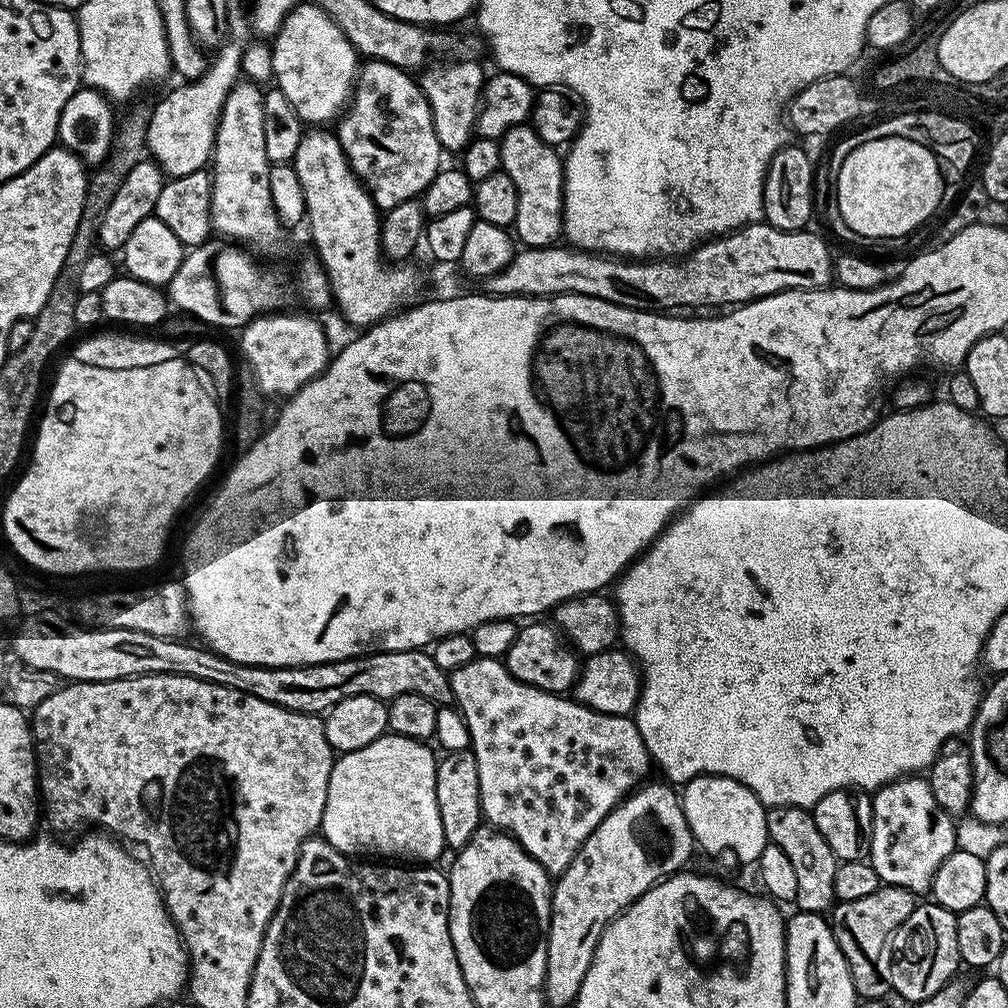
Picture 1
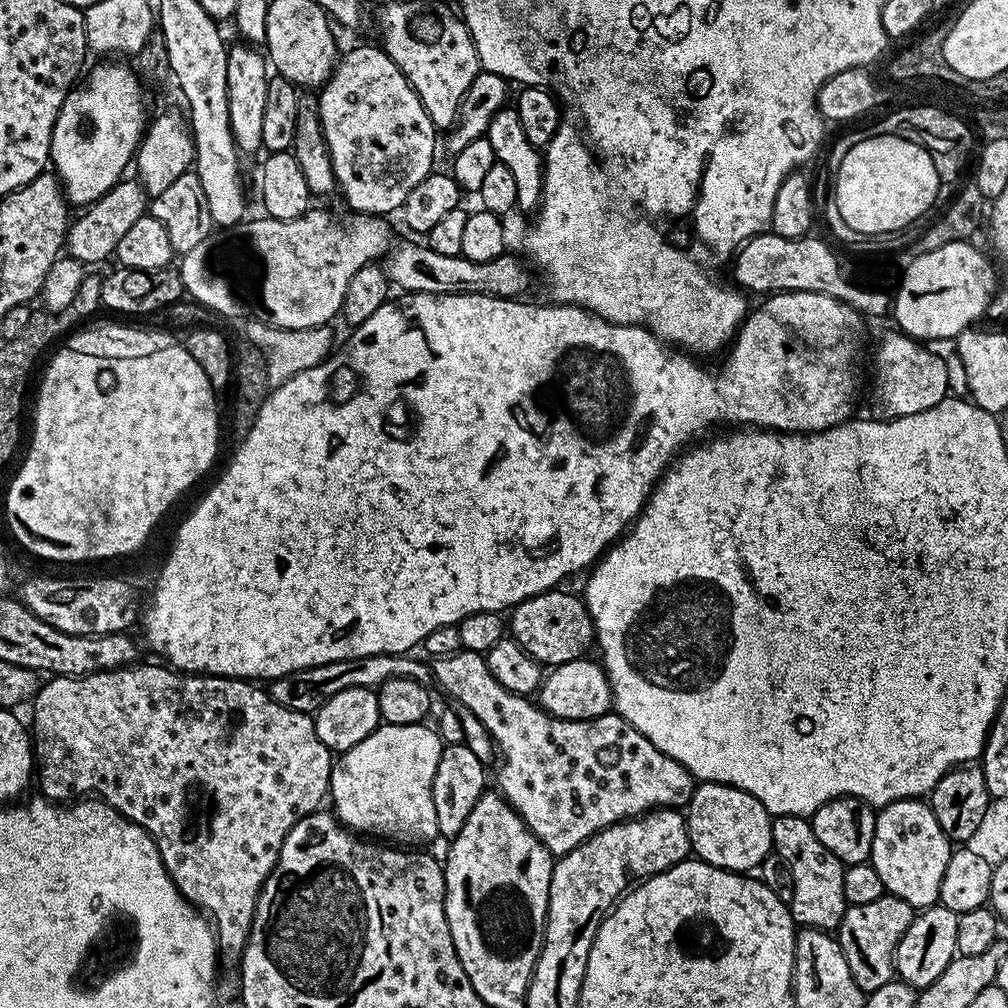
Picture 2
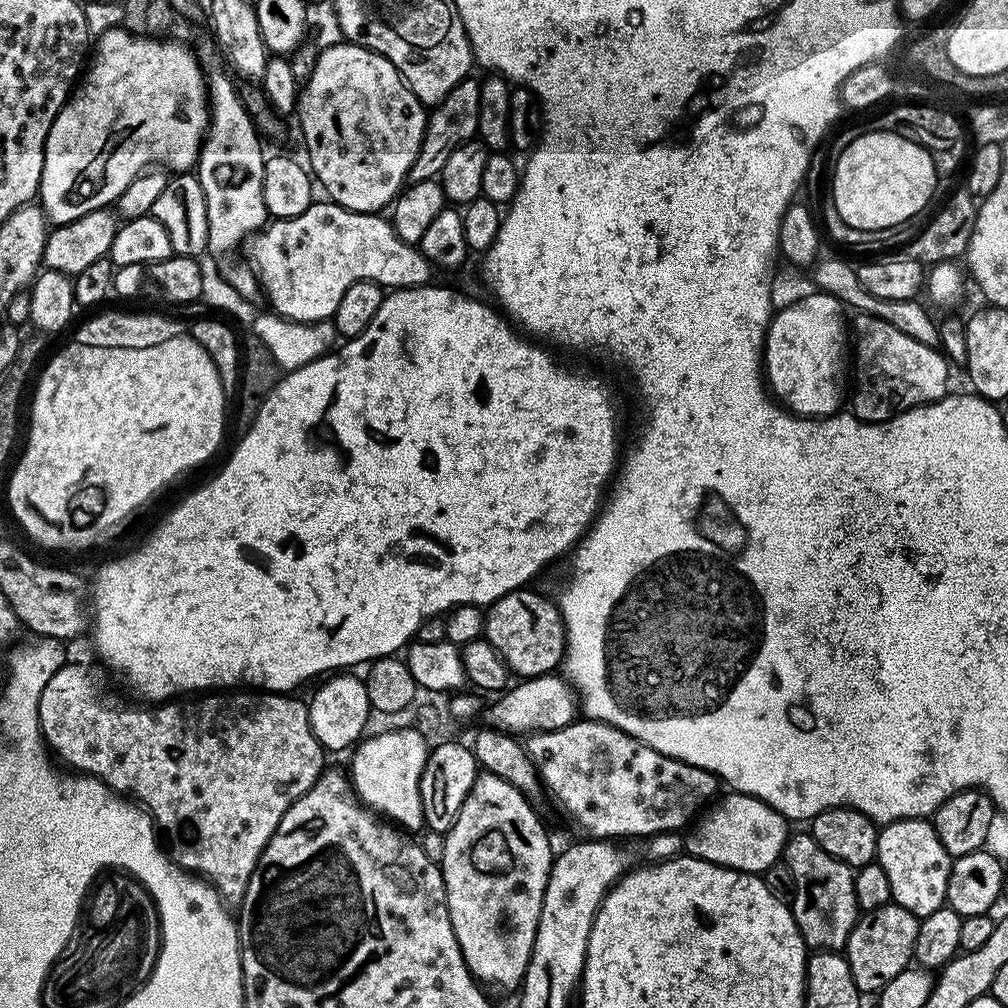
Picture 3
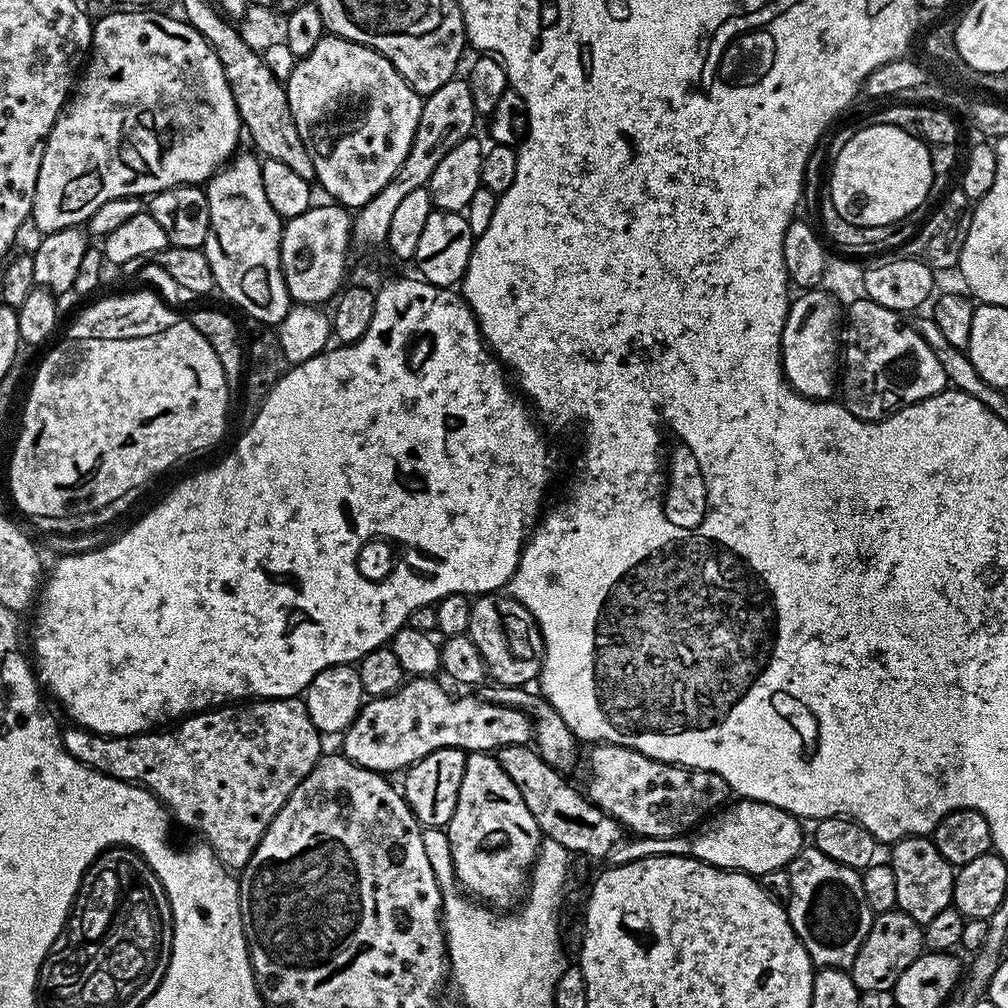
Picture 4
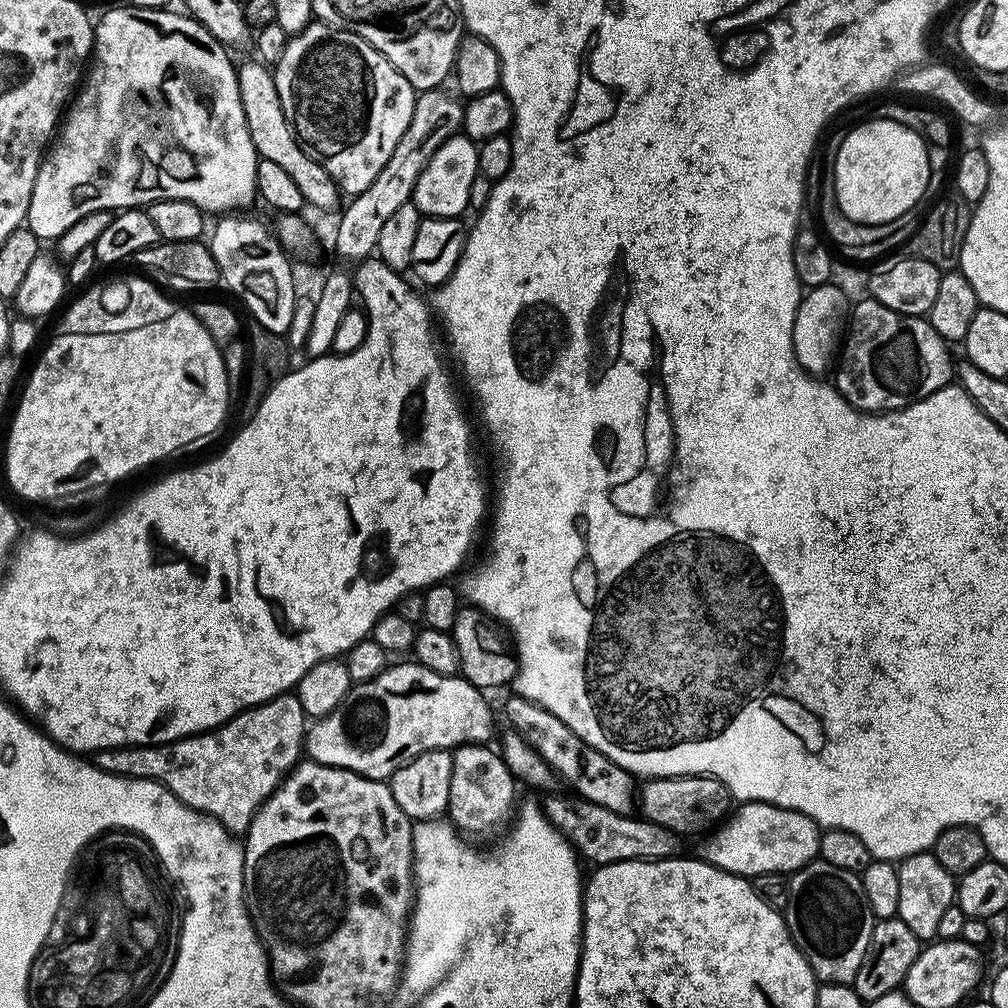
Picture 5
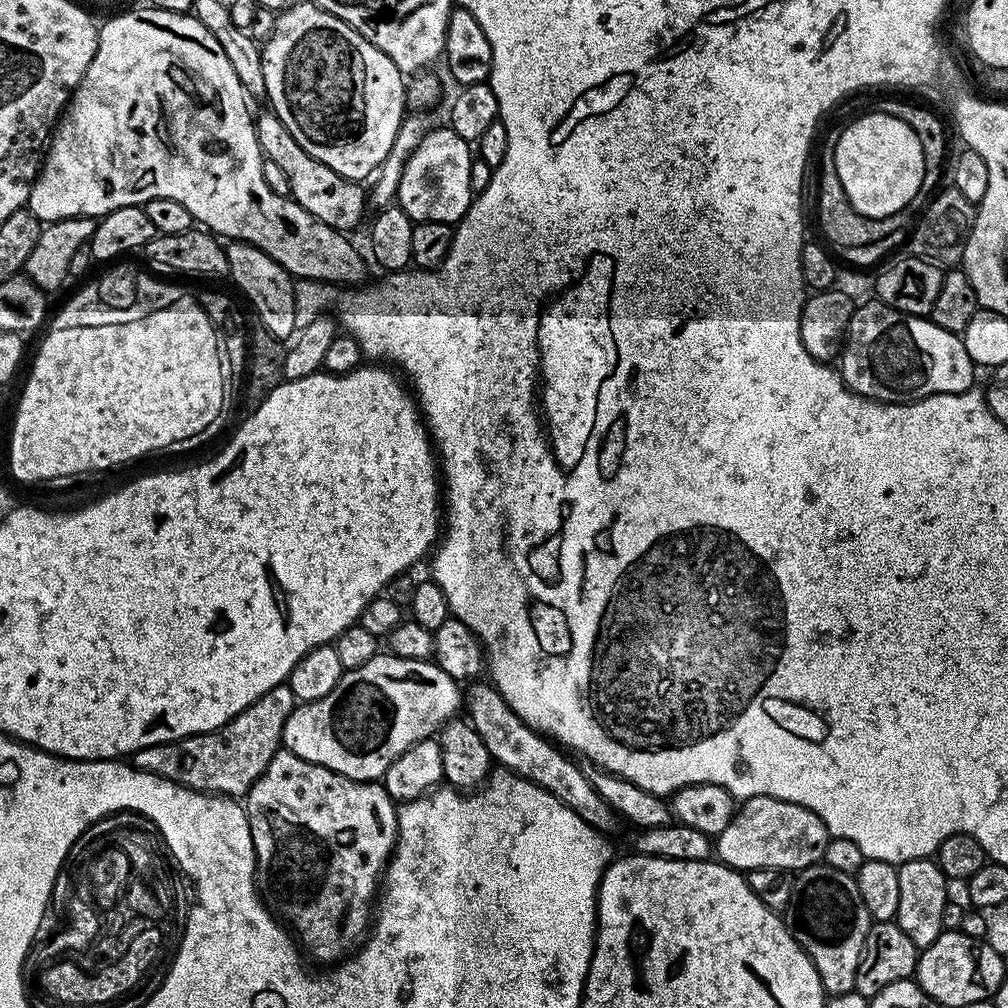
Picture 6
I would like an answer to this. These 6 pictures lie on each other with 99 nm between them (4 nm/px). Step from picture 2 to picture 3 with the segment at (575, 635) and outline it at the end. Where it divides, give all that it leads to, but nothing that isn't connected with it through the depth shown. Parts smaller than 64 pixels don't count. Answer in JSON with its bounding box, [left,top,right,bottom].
[483,590,568,678]

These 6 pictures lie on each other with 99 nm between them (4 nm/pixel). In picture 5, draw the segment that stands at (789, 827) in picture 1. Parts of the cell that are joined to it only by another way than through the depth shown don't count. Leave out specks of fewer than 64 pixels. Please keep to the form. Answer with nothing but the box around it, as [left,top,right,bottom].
[782,858,877,985]

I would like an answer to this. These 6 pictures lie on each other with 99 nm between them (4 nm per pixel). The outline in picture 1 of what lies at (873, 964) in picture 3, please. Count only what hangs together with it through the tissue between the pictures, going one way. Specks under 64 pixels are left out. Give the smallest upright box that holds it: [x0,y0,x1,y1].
[831,884,917,1000]

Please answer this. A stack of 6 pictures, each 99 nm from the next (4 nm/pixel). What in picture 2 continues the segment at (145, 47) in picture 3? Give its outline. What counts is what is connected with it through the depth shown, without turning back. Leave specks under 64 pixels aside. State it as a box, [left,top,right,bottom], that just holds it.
[50,63,146,206]

